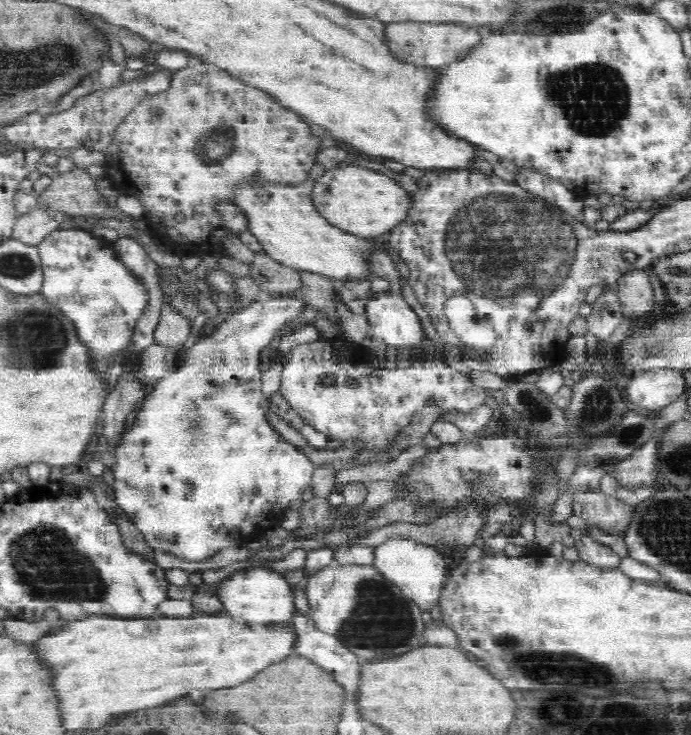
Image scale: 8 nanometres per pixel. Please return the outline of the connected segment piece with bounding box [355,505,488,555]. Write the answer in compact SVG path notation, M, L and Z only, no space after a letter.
M466 505L465 509L458 509L457 513L453 515L450 518L438 518L437 521L432 521L424 525L409 524L408 522L401 521L392 525L384 525L377 532L368 533L365 537L356 539L355 542L369 547L377 547L382 542L386 542L386 540L402 537L423 545L428 545L438 551L440 555L446 554L448 550L454 550L458 547L469 547L475 544L475 538L480 536L479 531L482 525L487 522L487 517L483 518L482 513L478 512L478 508L474 508L474 505Z

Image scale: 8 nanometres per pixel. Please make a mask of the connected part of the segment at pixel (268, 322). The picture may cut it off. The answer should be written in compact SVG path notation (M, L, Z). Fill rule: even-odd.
M298 295L292 298L273 296L264 303L258 300L248 303L237 313L226 317L226 320L221 322L209 336L198 339L194 346L185 350L183 365L178 366L172 374L168 374L154 383L152 392L140 401L142 408L137 412L136 419L130 428L120 435L119 444L113 449L116 457L116 462L112 467L115 474L114 503L118 504L126 515L130 516L130 520L137 524L153 549L169 552L188 560L206 560L223 548L245 544L253 536L265 533L266 529L278 527L285 516L286 508L294 500L301 498L304 490L311 486L315 464L304 450L290 444L268 423L266 414L269 411L269 400L261 390L260 376L260 352L272 340L277 329L284 327L285 323L303 312L304 305Z

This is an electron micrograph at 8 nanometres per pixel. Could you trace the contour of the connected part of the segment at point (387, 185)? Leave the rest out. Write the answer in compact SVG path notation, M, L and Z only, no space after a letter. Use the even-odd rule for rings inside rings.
M353 164L327 169L316 180L311 197L324 218L350 234L366 238L390 232L409 217L413 208L413 196L392 176Z

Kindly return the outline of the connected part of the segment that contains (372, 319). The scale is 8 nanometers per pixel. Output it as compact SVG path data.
M386 291L369 299L366 315L369 335L375 340L412 352L428 341L420 316L408 305L401 292Z

